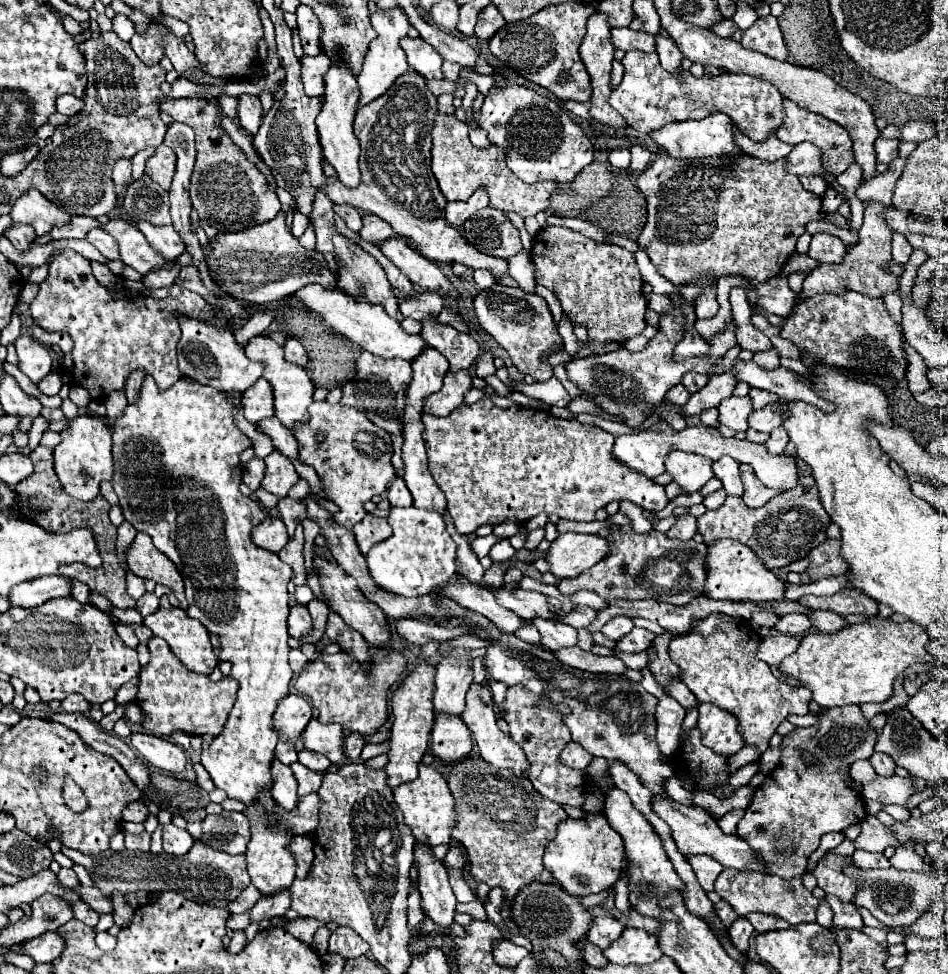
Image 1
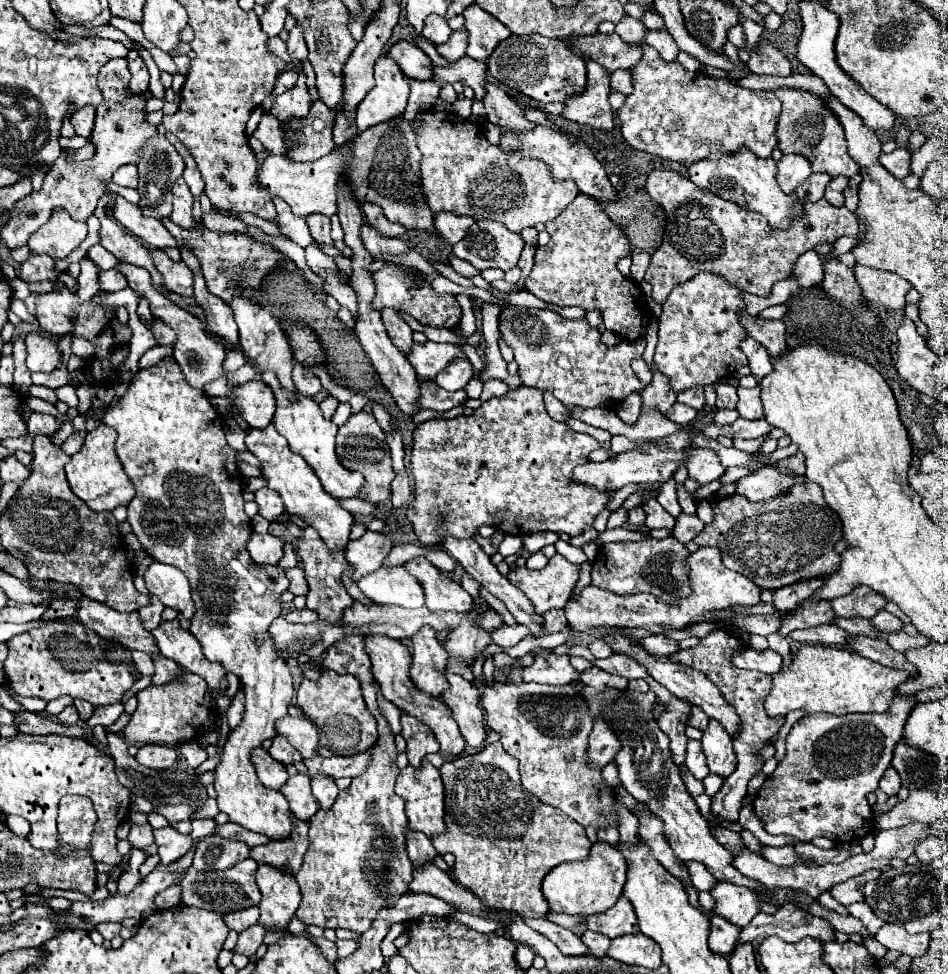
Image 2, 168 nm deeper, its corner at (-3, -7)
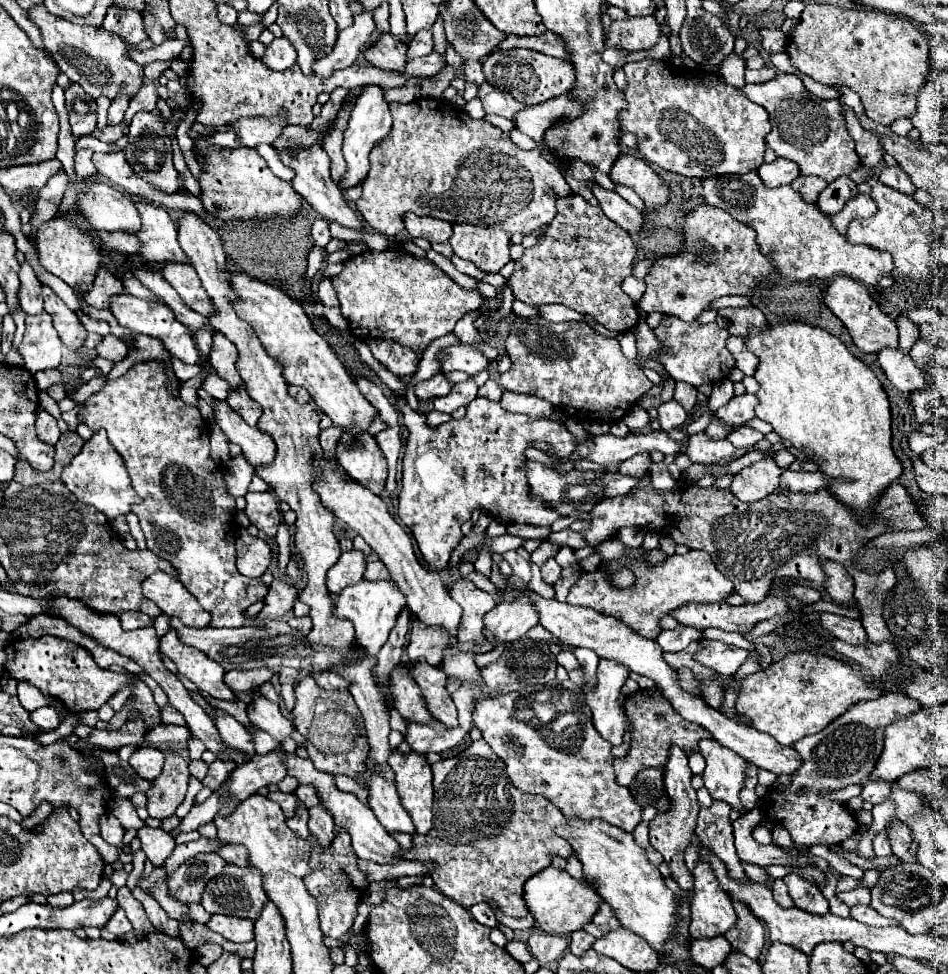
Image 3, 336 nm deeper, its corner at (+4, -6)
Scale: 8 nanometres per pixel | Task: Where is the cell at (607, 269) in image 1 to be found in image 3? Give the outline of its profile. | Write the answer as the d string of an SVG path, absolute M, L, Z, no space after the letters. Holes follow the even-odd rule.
M570 194L568 198L562 198L562 202L558 204L558 214L550 222L548 230L540 234L538 244L532 248L526 248L524 256L516 262L516 270L510 276L508 284L512 286L516 300L522 300L526 304L532 304L532 306L564 304L580 314L592 314L608 330L628 332L640 320L638 306L622 290L622 280L632 274L632 262L634 262L634 244L630 234L622 230L616 222L606 218L600 206L592 206L588 204L588 200L580 198L578 194Z

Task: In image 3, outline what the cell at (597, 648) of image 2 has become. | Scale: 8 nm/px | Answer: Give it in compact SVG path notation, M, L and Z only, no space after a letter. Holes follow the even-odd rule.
M574 648L574 654L580 660L580 666L586 670L586 674L594 678L594 670L598 668L598 660L600 660L598 654L594 654L592 650L586 650L586 648Z

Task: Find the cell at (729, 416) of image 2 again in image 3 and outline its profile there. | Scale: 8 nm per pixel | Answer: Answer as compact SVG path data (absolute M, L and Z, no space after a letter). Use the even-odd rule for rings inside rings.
M728 378L718 382L718 384L714 384L712 388L714 388L714 392L712 392L710 400L708 400L708 406L710 406L712 412L716 412L718 408L722 408L734 396L734 390L732 390L732 382Z

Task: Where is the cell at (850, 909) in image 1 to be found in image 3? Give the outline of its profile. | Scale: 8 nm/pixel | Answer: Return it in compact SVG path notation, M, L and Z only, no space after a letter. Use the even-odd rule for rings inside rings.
M862 904L850 908L850 918L858 920L858 922L862 922L862 924L866 924L866 926L894 926L894 924L896 924L894 920L884 918L882 914L878 914L874 908L862 906Z

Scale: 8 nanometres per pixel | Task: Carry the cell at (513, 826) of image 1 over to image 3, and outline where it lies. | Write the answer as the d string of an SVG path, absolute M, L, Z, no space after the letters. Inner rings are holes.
M472 742L470 748L458 756L440 760L432 764L434 774L434 826L428 834L414 834L414 848L402 852L406 860L436 860L440 868L432 872L436 888L450 900L462 904L464 908L478 902L496 902L496 906L514 918L530 914L524 900L524 884L528 878L552 864L554 856L568 858L572 846L566 838L556 834L558 826L568 826L564 814L546 798L526 794L512 786L506 774L506 764L496 756L496 752L484 742Z

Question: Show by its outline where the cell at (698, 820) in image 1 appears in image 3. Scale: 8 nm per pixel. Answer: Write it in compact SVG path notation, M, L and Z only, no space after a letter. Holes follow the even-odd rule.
M790 872L788 876L784 876L784 884L788 886L788 894L792 896L796 908L808 910L812 914L828 912L828 900L822 896L822 890L814 880Z

